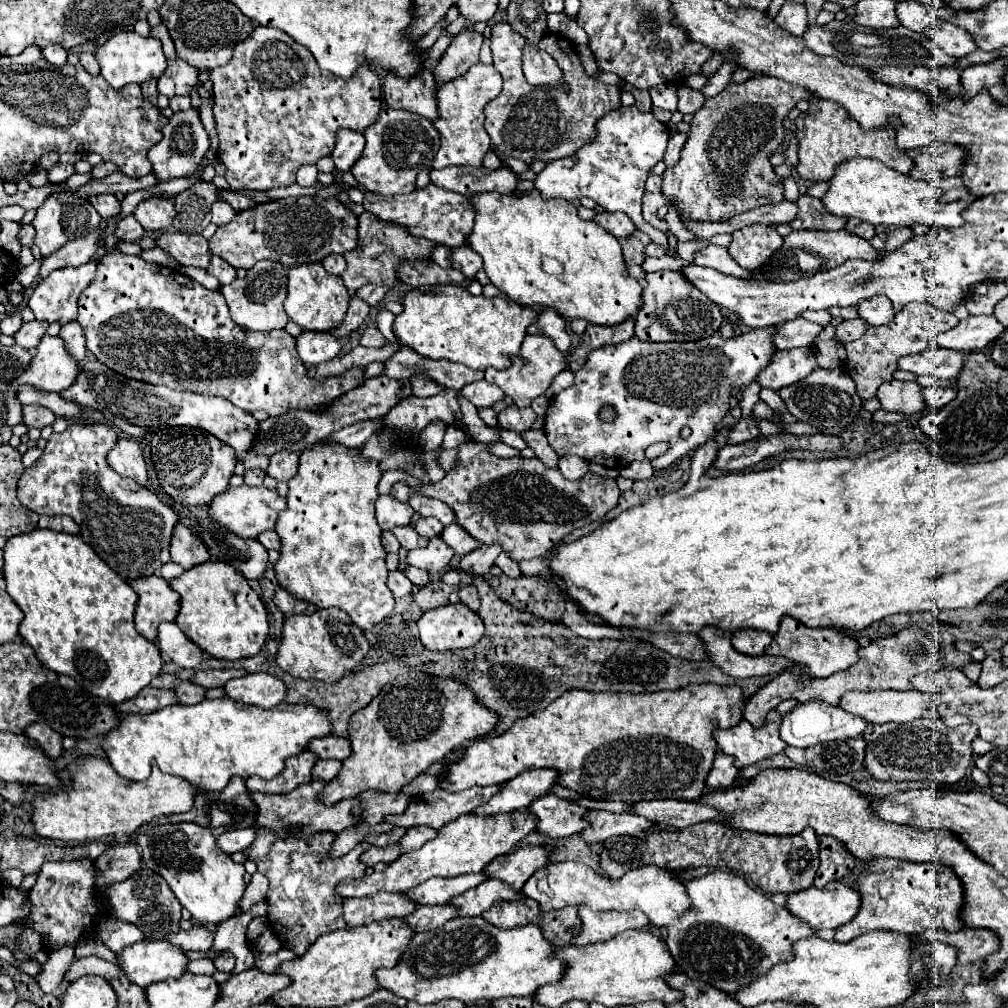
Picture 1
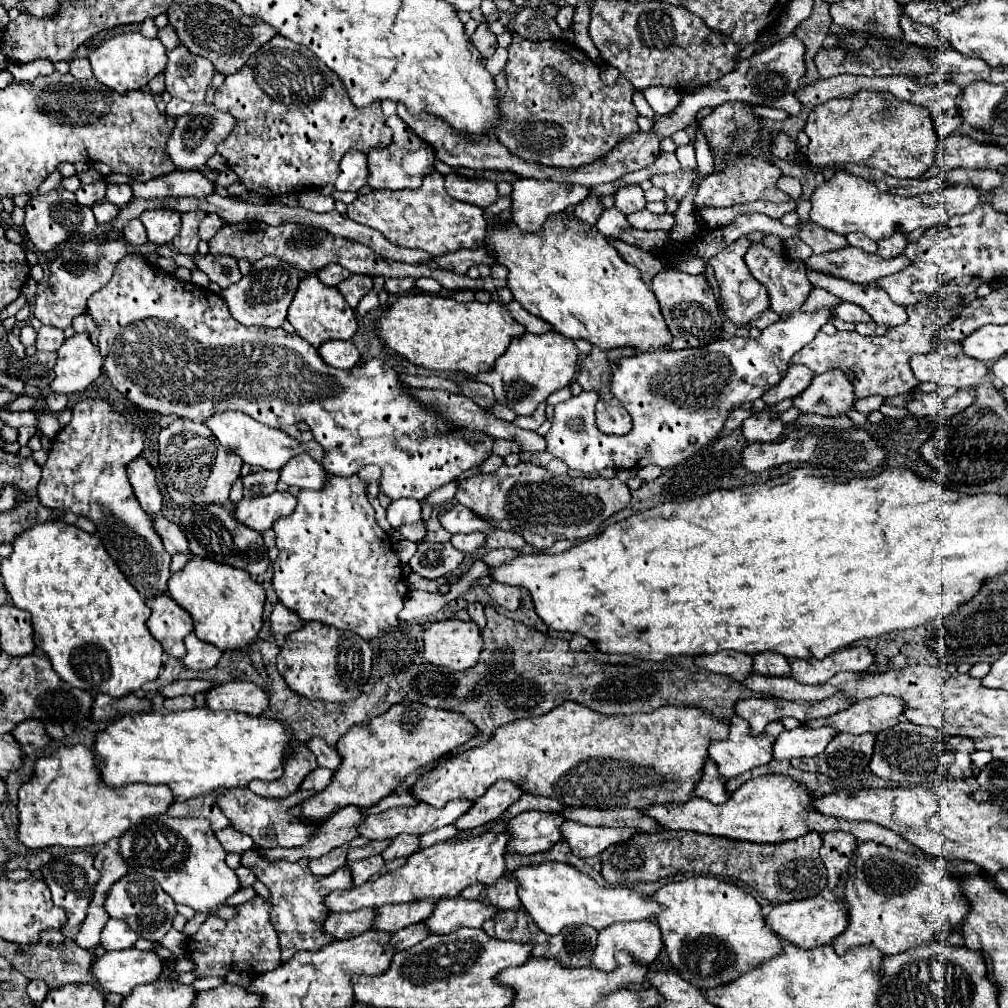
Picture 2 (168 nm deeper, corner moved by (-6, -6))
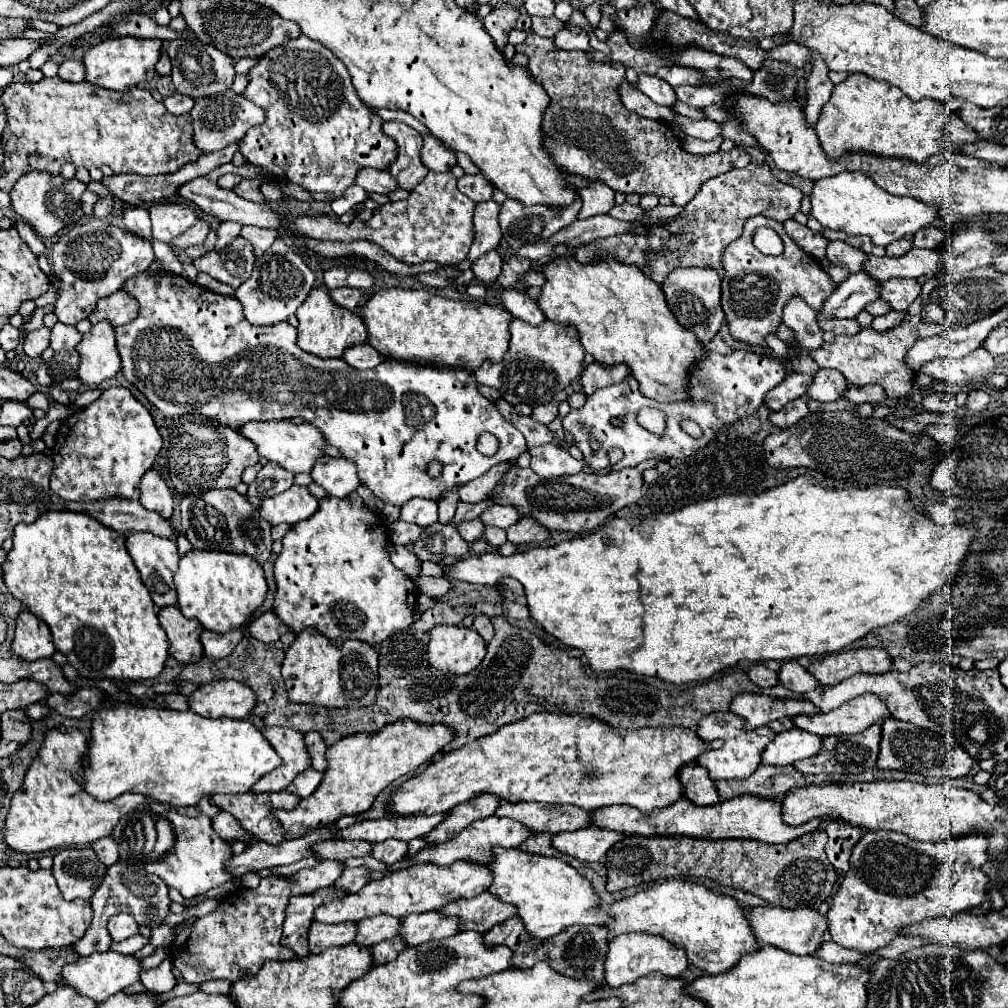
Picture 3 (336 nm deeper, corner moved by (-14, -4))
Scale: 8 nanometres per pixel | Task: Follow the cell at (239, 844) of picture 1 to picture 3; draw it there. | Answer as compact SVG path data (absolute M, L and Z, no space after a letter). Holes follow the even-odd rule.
M220 811L212 819L212 827L228 843L234 843L234 841L242 841L242 843L248 843L248 845L254 843L254 835L246 833L246 829L242 829L242 825L238 825L238 821L226 811Z

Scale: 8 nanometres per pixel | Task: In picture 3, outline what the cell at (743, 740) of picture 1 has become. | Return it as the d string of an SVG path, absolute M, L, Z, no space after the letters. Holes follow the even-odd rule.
M728 711L728 713L712 713L712 715L704 717L704 721L698 725L696 733L704 741L710 741L714 737L722 737L724 739L724 747L722 749L704 751L698 757L698 763L708 769L712 779L716 779L716 781L720 781L720 779L744 779L744 777L750 777L762 765L762 753L764 753L766 745L774 739L776 733L770 727L758 727L754 731L748 731L744 725L746 723L742 721L742 717L738 717L732 711Z

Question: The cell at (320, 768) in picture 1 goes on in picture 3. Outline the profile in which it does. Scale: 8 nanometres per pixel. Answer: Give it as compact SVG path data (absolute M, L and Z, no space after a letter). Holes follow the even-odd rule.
M310 767L310 769L302 771L302 773L288 785L286 791L296 793L298 797L308 797L310 793L314 793L314 789L318 789L320 781L322 781L322 773Z

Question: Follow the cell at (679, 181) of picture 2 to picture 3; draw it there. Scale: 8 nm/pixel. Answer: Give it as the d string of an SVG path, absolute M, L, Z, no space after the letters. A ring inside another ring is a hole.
M534 33L528 35L522 45L516 45L516 51L528 57L532 79L540 83L550 97L542 119L542 147L546 147L554 163L568 173L602 181L626 195L636 191L640 195L666 195L674 205L684 207L704 181L750 163L750 155L736 147L728 153L690 155L680 147L678 137L674 137L666 123L628 111L618 93L626 79L626 67L620 63L600 63L600 71L594 71L594 63L572 65L566 53L556 49L552 39L542 39Z

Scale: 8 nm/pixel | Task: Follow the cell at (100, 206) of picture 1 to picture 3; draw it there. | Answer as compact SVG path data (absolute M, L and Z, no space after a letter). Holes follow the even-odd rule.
M102 197L102 199L94 205L94 215L100 217L100 219L108 217L112 211L114 211L114 199L112 199L112 197Z

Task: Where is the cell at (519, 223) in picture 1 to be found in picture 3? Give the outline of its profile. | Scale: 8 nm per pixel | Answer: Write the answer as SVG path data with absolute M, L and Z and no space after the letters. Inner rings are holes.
M574 255L554 257L540 265L540 273L544 275L546 281L540 289L536 303L546 315L546 319L560 323L564 327L574 327L578 331L584 351L594 355L594 359L604 367L616 363L628 365L630 373L640 383L640 391L646 397L668 403L686 399L684 393L686 371L702 357L704 347L694 337L694 333L684 329L674 319L674 315L666 305L662 289L654 285L654 281L650 281L640 269L634 269L632 265L622 265L620 261L610 261L610 257L606 257L606 261L590 261L590 265L578 265L578 261L574 261Z

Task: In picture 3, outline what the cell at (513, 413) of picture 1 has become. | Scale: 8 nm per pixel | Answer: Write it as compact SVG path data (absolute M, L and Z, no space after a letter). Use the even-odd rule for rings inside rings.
M558 393L548 405L538 405L538 407L534 407L534 411L532 411L534 421L542 421L544 425L550 423L550 421L554 421L556 415L558 415L558 405L560 405L564 399L566 399L566 393Z

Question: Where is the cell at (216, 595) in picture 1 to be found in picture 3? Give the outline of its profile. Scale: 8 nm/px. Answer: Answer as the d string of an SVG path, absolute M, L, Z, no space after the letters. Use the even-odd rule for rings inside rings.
M192 549L180 559L180 569L174 575L174 585L180 611L188 619L196 617L204 629L216 633L228 633L248 623L254 611L264 603L268 593L262 565L256 563L250 555L198 549Z

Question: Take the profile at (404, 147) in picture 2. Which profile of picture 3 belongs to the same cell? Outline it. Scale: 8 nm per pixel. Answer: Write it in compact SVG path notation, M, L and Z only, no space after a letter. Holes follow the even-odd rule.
M384 123L384 133L392 137L398 143L398 157L390 163L388 171L396 179L400 189L412 191L422 177L426 177L428 169L420 161L420 149L422 149L422 137L416 129L404 125L404 123Z

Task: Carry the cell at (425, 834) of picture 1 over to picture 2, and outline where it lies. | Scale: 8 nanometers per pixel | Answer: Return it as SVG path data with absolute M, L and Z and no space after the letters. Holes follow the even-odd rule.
M396 835L392 843L382 851L384 861L392 861L398 857L410 857L418 851L418 837L416 835Z

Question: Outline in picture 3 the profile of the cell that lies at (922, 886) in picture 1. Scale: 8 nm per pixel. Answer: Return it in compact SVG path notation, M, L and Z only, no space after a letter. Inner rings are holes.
M868 831L852 849L850 871L842 881L840 889L832 897L832 907L828 911L828 931L834 943L854 949L858 953L874 955L878 949L886 947L906 925L922 923L924 919L952 917L954 913L964 913L978 907L986 899L988 877L980 871L982 863L988 859L988 843L982 835L968 835L950 841L924 843L914 841L896 831Z

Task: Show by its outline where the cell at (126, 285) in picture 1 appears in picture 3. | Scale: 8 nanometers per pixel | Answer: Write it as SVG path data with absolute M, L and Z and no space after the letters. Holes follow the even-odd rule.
M140 273L138 277L126 281L126 285L122 285L122 289L126 289L128 293L132 293L132 297L138 301L138 317L122 327L116 327L116 347L122 359L122 375L138 389L146 395L146 399L164 415L164 417L182 417L186 413L200 413L204 417L216 419L220 425L230 425L230 427L240 427L246 421L274 421L274 419L292 419L292 417L302 417L304 421L316 425L316 429L322 433L322 437L326 439L328 445L334 445L340 449L342 457L346 457L348 461L352 461L358 469L358 477L362 483L366 483L370 487L370 491L384 503L392 503L402 507L406 501L414 499L414 497L424 497L424 499L438 499L446 489L460 485L460 483L468 483L478 479L480 475L484 475L490 467L494 467L496 463L502 461L510 461L516 459L520 453L526 451L526 441L522 437L522 433L510 425L494 407L492 401L488 401L484 395L478 393L476 389L476 379L470 371L464 369L440 369L440 367L416 367L416 365L406 365L402 361L390 361L384 359L378 367L370 369L370 371L358 371L350 365L346 365L346 361L342 359L322 359L322 357L314 357L302 349L298 349L298 333L292 325L278 323L278 325L266 325L266 327L254 327L244 319L242 313L242 305L238 299L234 297L224 297L218 295L210 289L200 287L198 283L190 283L186 277L182 275L174 275L174 273L160 273L160 275L148 275L148 273ZM480 433L492 433L498 437L500 447L498 453L494 457L484 457L482 453L476 451L476 441L480 437ZM432 461L438 461L442 465L442 475L440 477L430 477L428 475L428 465Z

